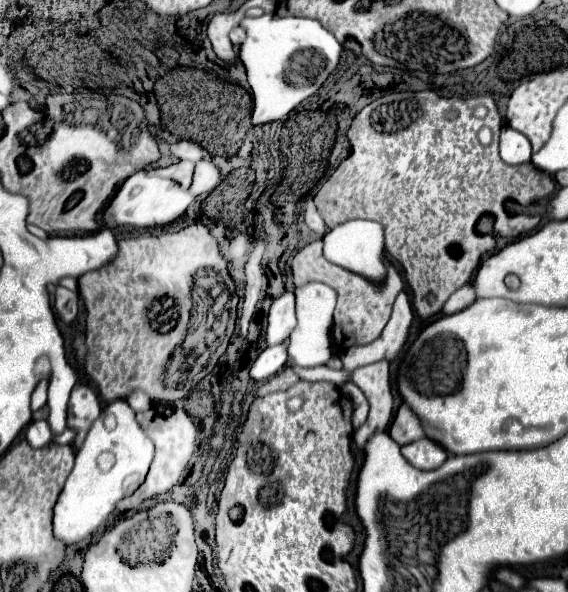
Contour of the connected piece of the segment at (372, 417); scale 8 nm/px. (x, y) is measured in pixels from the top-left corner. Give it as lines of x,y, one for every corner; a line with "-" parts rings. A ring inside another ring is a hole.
382,360
362,369
357,368
352,374
352,382
366,394
370,402
370,414
366,424
354,432
354,442
364,448
372,434
388,432
394,418
390,364

